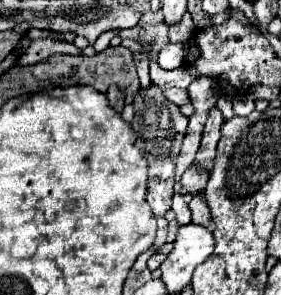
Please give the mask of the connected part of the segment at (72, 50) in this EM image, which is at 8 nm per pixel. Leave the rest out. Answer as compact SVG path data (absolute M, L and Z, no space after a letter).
M34 39L24 55L18 57L16 65L34 65L54 53L68 53L68 55L81 54L80 49L76 49L74 43L64 43L64 41L52 41L52 39Z

